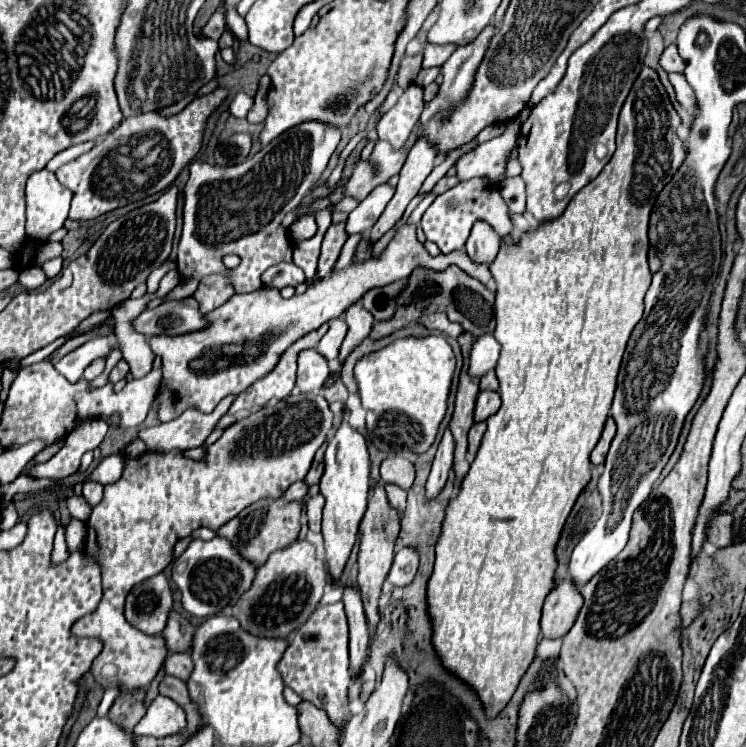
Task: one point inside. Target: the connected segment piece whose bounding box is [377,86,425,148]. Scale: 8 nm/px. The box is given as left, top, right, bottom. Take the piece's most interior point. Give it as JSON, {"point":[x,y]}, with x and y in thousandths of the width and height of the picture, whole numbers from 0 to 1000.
{"point":[531,169]}

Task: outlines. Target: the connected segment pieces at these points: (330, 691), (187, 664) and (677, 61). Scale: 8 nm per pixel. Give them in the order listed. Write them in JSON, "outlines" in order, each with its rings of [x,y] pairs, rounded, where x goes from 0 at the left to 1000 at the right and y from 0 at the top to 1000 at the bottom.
{"outlines":[[[[460,806],[428,811],[417,822],[417,827],[395,846],[395,851],[387,851],[387,867],[382,870],[374,886],[374,900],[382,916],[390,924],[395,924],[406,937],[436,950],[441,964],[454,977],[460,977],[465,964],[471,961],[465,924],[473,905],[468,900],[468,873],[465,873],[468,849],[462,846],[468,846],[468,841]]],[[[227,876],[221,884],[221,897],[224,902],[251,913],[251,905],[256,905],[256,878],[253,876]]],[[[899,59],[899,62],[894,62],[889,67],[889,72],[883,78],[883,86],[886,86],[886,91],[891,96],[916,96],[916,88],[918,88],[916,80],[910,78],[910,72],[908,72],[908,62],[905,59]]]]}

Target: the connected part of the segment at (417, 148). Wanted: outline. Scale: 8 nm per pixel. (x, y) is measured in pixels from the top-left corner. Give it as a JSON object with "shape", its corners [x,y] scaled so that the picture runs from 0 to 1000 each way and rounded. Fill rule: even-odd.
{"shape":[[[559,187],[554,193],[554,198],[546,209],[546,217],[538,225],[529,262],[519,273],[519,278],[511,286],[511,292],[505,295],[505,300],[495,308],[495,313],[489,313],[495,327],[503,327],[516,311],[521,311],[532,300],[532,295],[540,289],[546,273],[559,262],[564,246],[578,233],[580,222],[583,222],[583,212],[586,212],[583,198],[572,187]]]}

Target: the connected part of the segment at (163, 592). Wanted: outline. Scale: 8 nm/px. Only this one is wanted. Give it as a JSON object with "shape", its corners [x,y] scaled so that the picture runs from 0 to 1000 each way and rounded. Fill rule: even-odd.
{"shape":[[[218,768],[202,771],[184,782],[168,806],[168,827],[176,838],[192,849],[210,851],[224,835],[224,825],[232,817],[232,795]]]}

